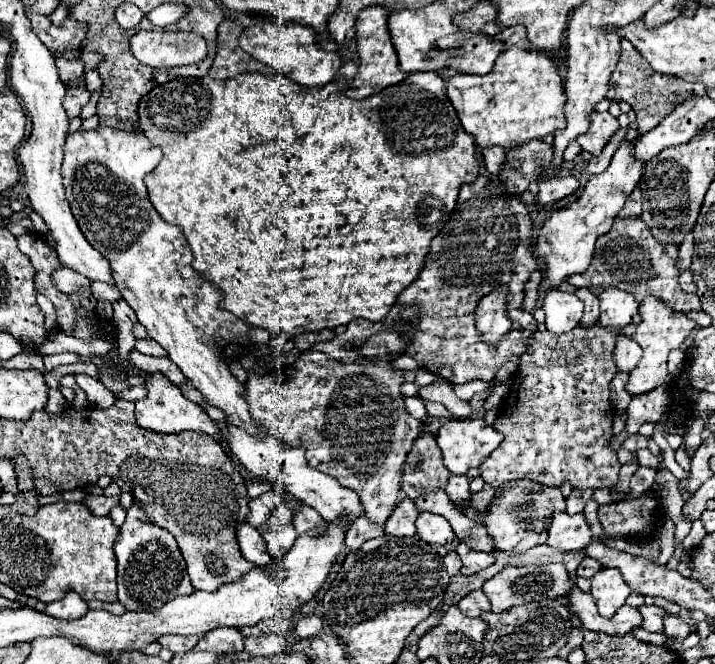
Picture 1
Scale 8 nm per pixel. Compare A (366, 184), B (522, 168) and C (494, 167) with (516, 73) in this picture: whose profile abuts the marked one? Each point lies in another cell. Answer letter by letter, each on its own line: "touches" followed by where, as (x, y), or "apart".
A: touches (458, 117)
B: touches (524, 143)
C: touches (492, 147)

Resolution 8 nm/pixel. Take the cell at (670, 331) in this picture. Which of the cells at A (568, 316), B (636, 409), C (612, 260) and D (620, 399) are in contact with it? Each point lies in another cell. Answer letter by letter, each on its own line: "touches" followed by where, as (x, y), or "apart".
A: apart
B: touches (650, 389)
C: touches (663, 302)
D: touches (625, 386)

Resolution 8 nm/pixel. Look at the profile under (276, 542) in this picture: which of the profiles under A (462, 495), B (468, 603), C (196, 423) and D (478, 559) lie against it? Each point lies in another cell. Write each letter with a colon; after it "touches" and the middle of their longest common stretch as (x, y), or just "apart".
A: apart
B: apart
C: apart
D: apart

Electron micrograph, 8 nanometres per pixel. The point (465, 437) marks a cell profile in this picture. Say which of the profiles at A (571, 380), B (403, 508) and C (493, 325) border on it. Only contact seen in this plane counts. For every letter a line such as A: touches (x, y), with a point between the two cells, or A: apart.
A: touches (496, 447)
B: apart
C: apart

